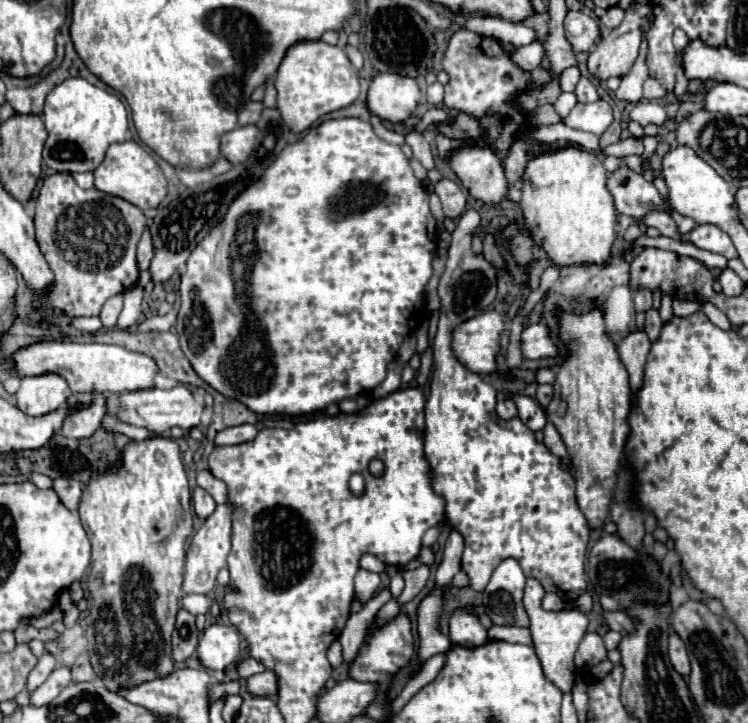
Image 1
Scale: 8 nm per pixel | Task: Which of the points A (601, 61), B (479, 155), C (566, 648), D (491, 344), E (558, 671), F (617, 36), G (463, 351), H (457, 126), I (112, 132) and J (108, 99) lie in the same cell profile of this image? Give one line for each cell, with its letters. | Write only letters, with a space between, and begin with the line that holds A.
A F
B
C E
D G
H
I J

